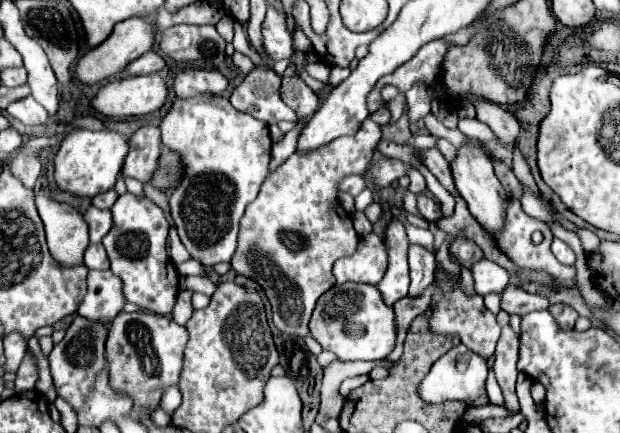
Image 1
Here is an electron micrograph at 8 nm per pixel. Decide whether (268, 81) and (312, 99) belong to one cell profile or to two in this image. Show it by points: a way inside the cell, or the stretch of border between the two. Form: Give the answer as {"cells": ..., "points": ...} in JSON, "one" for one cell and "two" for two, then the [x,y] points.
{"cells":"two","points":[[281,77],[279,85],[281,97],[296,112],[299,119]]}

